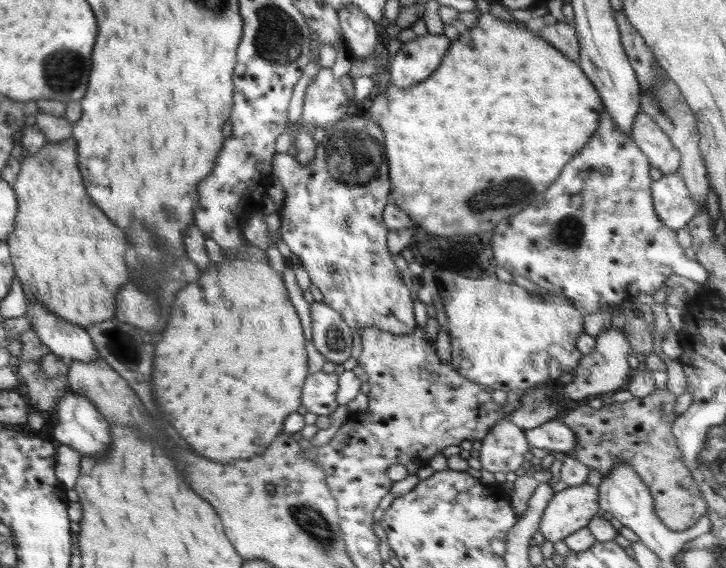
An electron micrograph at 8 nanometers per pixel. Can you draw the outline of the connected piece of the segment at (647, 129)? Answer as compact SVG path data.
M642 111L636 114L630 136L652 167L659 168L664 175L679 171L681 155L648 114Z

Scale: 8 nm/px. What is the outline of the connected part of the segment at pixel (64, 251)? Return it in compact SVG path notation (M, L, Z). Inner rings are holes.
M72 137L59 143L46 142L40 151L29 154L20 163L20 172L12 186L20 210L16 228L6 241L26 302L38 299L58 317L84 328L116 316L116 293L131 280L128 262L124 262L124 254L129 250L124 240L126 232L118 230L90 200L79 169L76 140Z

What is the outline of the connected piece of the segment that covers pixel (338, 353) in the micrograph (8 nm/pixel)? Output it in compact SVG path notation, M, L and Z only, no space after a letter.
M324 302L310 304L312 344L328 362L342 365L351 357L352 330L333 308Z

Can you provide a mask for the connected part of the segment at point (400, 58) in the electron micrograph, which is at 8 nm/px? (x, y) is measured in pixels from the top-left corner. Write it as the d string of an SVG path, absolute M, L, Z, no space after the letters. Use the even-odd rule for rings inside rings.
M428 32L424 36L402 43L390 63L390 83L399 89L407 90L417 82L429 78L440 66L450 44L451 40L443 33Z

